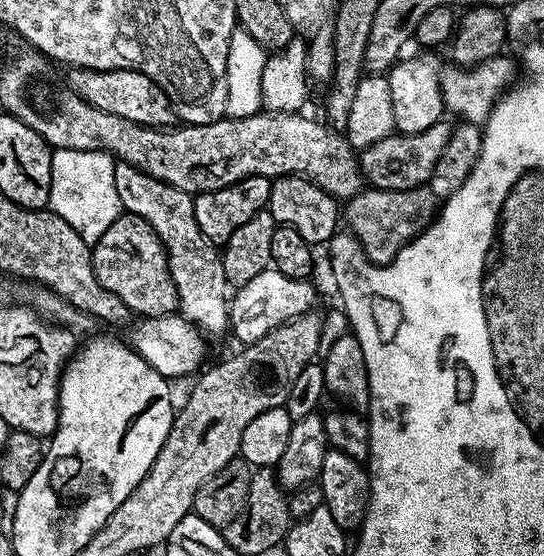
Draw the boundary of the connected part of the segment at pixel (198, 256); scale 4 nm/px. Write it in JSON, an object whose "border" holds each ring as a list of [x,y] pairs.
{"border":[[[126,162],[115,165],[114,175],[122,210],[148,220],[166,250],[170,275],[176,284],[181,317],[198,327],[203,335],[227,333],[228,283],[224,276],[222,255],[219,247],[210,243],[200,232],[200,224],[196,224],[194,215],[193,197],[180,188],[172,188],[148,176]]]}

